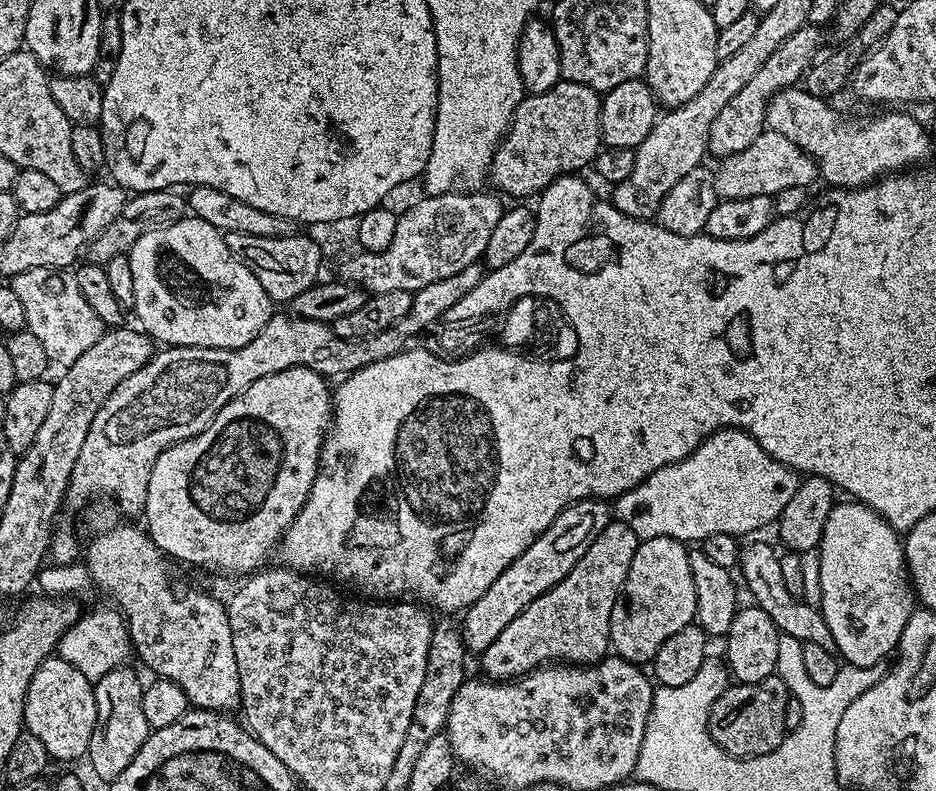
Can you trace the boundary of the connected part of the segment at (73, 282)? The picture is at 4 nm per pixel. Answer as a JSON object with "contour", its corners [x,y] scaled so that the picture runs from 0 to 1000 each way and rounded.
{"contour":[[[42,339],[28,341],[12,350],[11,363],[28,392],[29,418],[42,427],[48,440],[52,456],[57,461],[72,463],[83,458],[100,432],[110,425],[113,411],[105,397],[92,383],[88,367],[83,367],[83,351],[80,343],[62,339]]]}

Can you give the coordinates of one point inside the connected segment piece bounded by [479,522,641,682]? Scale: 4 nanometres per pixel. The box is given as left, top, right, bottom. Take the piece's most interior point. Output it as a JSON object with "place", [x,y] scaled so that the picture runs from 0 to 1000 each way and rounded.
{"place":[610,788]}

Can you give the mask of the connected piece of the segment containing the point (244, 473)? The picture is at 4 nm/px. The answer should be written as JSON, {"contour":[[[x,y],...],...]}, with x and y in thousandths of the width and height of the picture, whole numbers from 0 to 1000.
{"contour":[[[311,465],[301,468],[297,473],[276,478],[276,483],[271,483],[262,496],[254,497],[245,511],[237,513],[237,518],[233,518],[233,523],[224,534],[224,539],[220,539],[220,544],[216,544],[212,550],[199,554],[194,559],[183,561],[181,566],[173,569],[173,574],[169,574],[169,579],[165,584],[165,594],[160,594],[160,619],[156,619],[156,640],[152,649],[152,657],[155,657],[153,661],[156,664],[158,679],[170,690],[176,703],[185,709],[198,708],[201,713],[223,718],[226,723],[269,726],[283,712],[281,708],[290,698],[292,702],[304,670],[312,664],[314,655],[323,645],[333,618],[338,597],[342,593],[342,570],[346,563],[346,552],[350,550],[355,535],[357,496],[353,485],[350,491],[350,485],[351,482],[347,477],[341,475],[330,465]]]}

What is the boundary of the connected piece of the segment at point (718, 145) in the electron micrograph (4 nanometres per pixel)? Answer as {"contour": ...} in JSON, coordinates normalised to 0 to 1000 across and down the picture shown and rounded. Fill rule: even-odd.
{"contour":[[[860,33],[844,43],[844,48],[840,48],[840,53],[835,53],[835,58],[831,58],[831,63],[823,68],[823,73],[818,73],[814,88],[810,88],[810,94],[806,94],[806,99],[801,99],[801,104],[797,104],[797,109],[793,109],[793,114],[788,114],[788,119],[784,119],[780,129],[776,129],[776,135],[768,142],[767,149],[763,149],[763,159],[759,159],[756,192],[760,196],[772,200],[788,195],[797,190],[797,185],[801,185],[806,174],[817,167],[816,145],[821,138],[821,126],[837,111],[845,111],[858,102],[859,92],[868,85],[877,64],[876,40],[875,34]]]}

